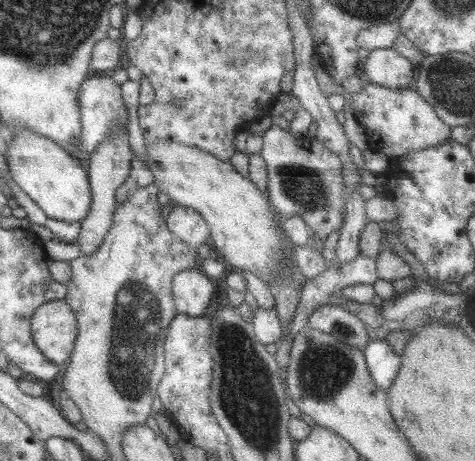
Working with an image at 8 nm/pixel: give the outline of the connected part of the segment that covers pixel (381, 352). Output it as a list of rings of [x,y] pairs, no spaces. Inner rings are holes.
[[[386,339],[371,341],[363,349],[367,367],[378,387],[388,390],[396,376],[399,376],[402,365],[401,356],[394,353]]]

